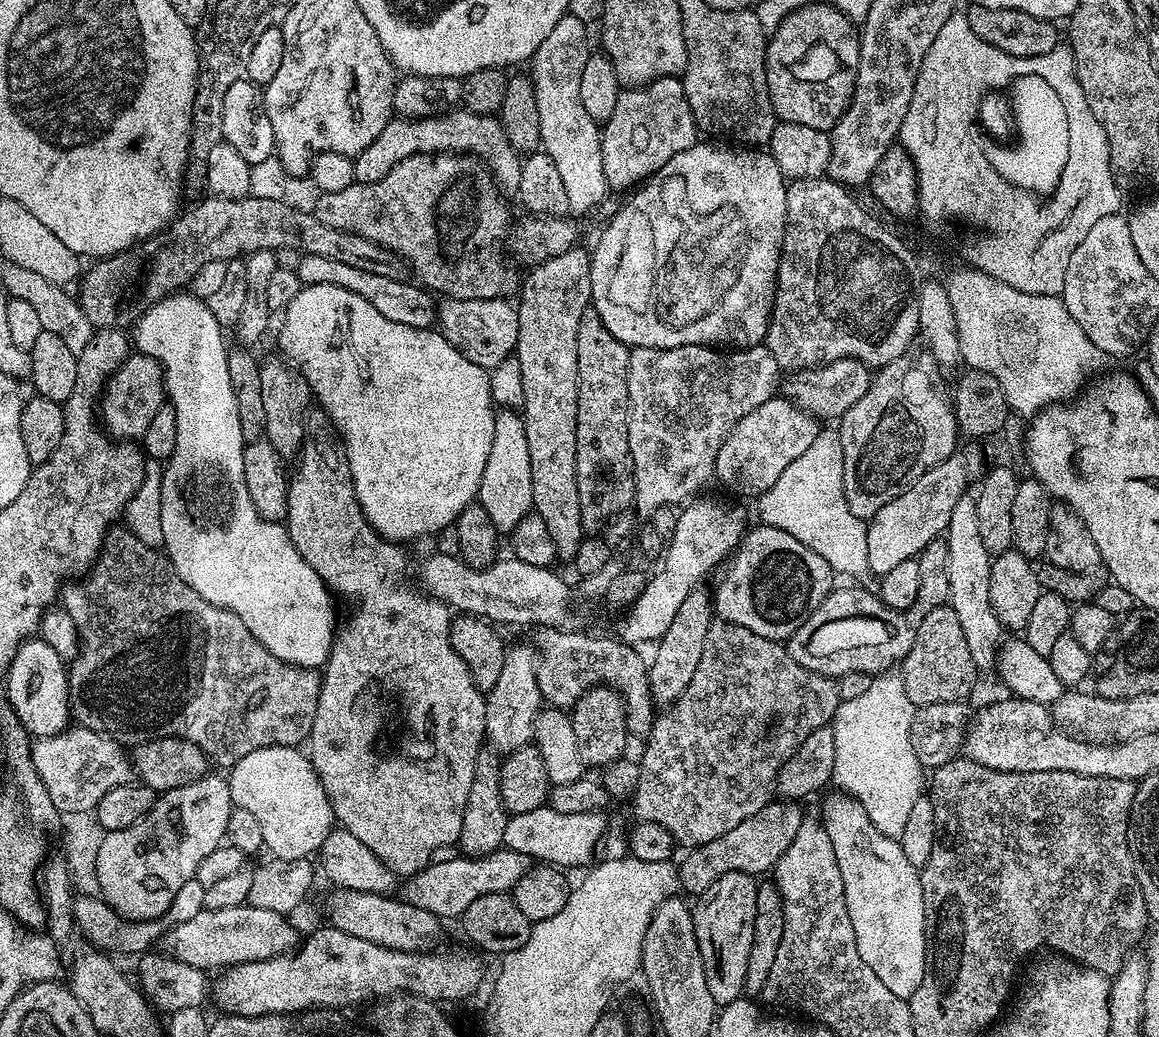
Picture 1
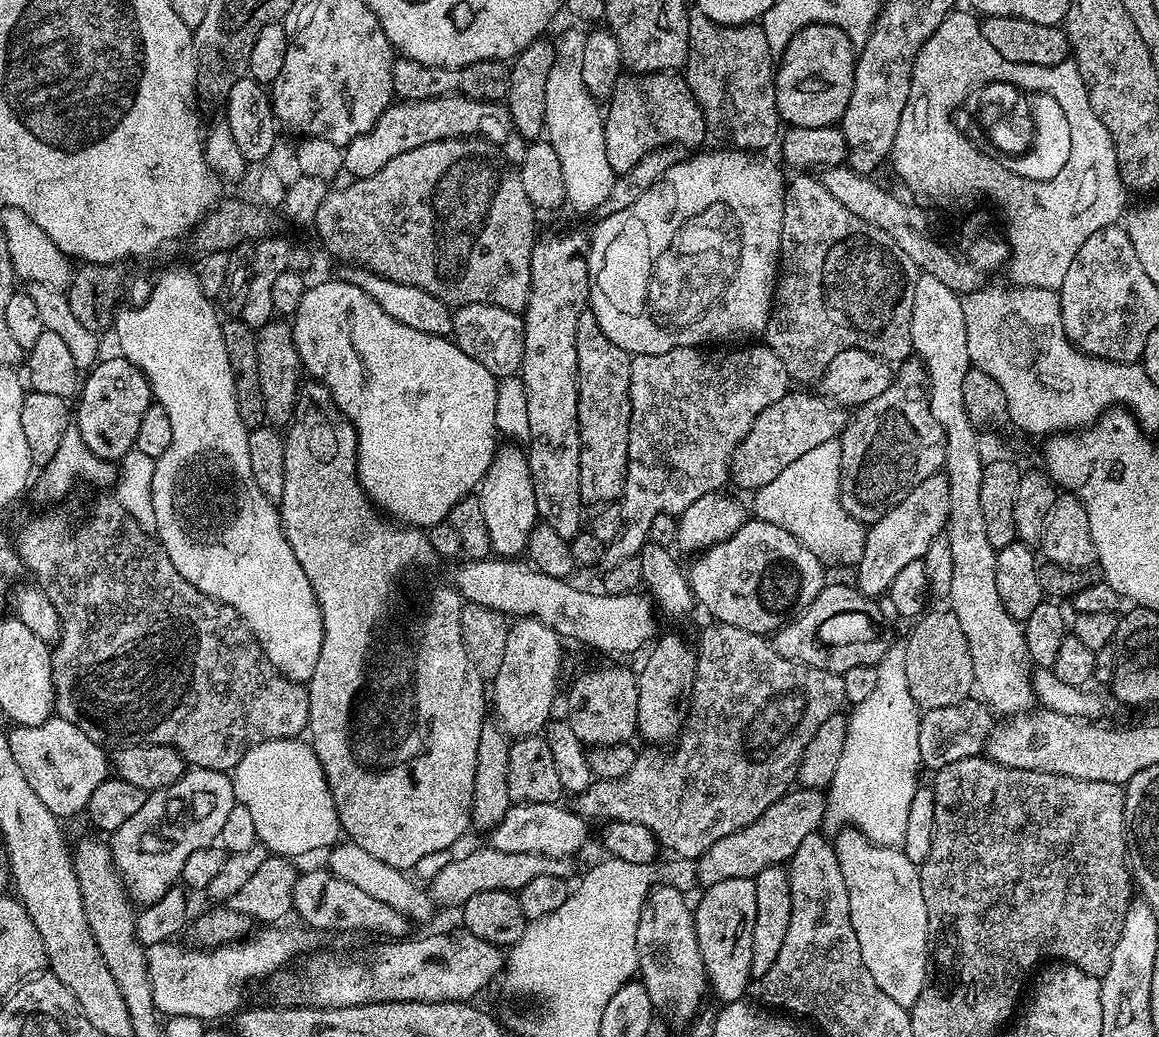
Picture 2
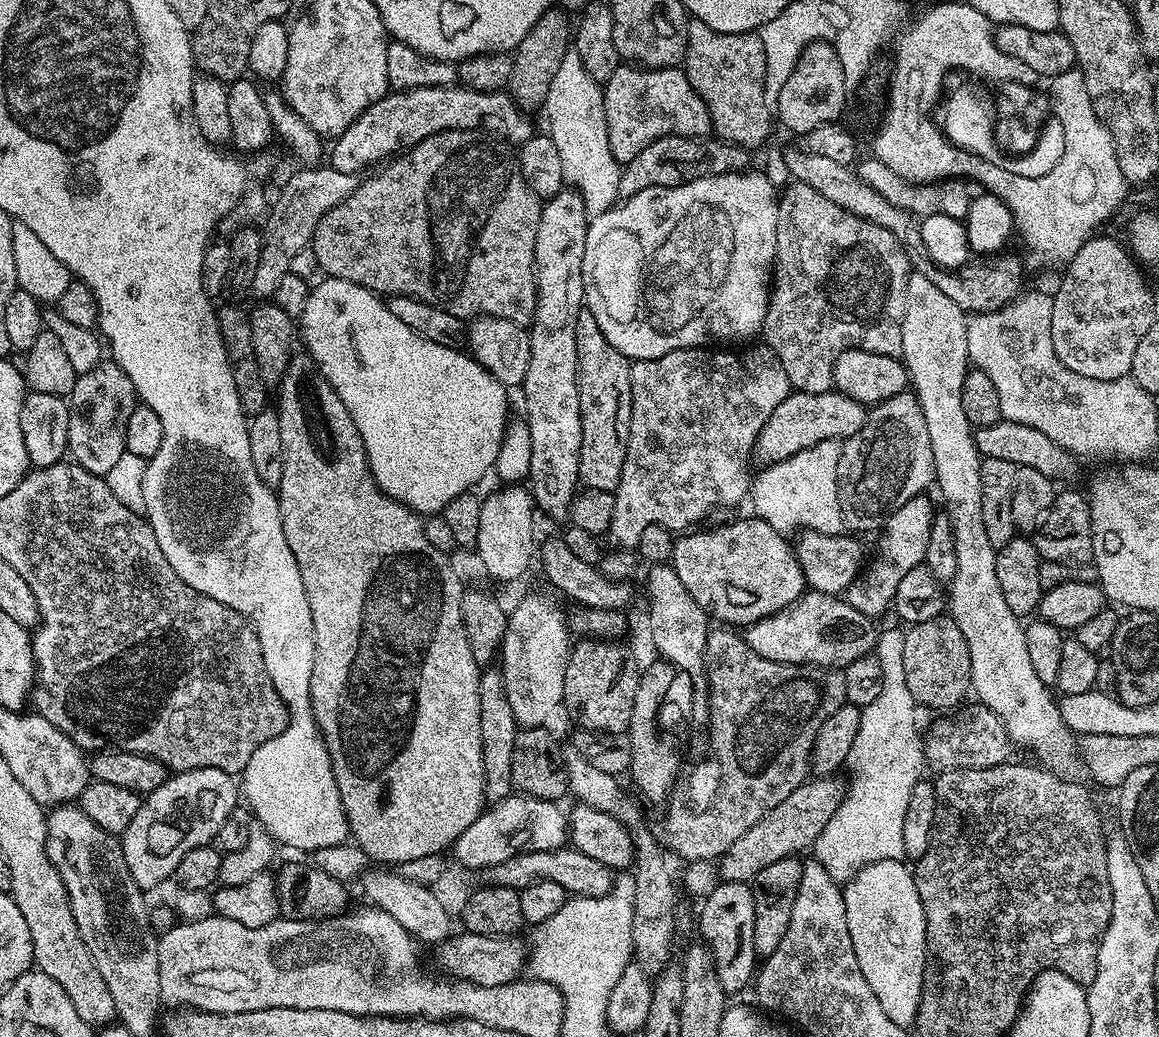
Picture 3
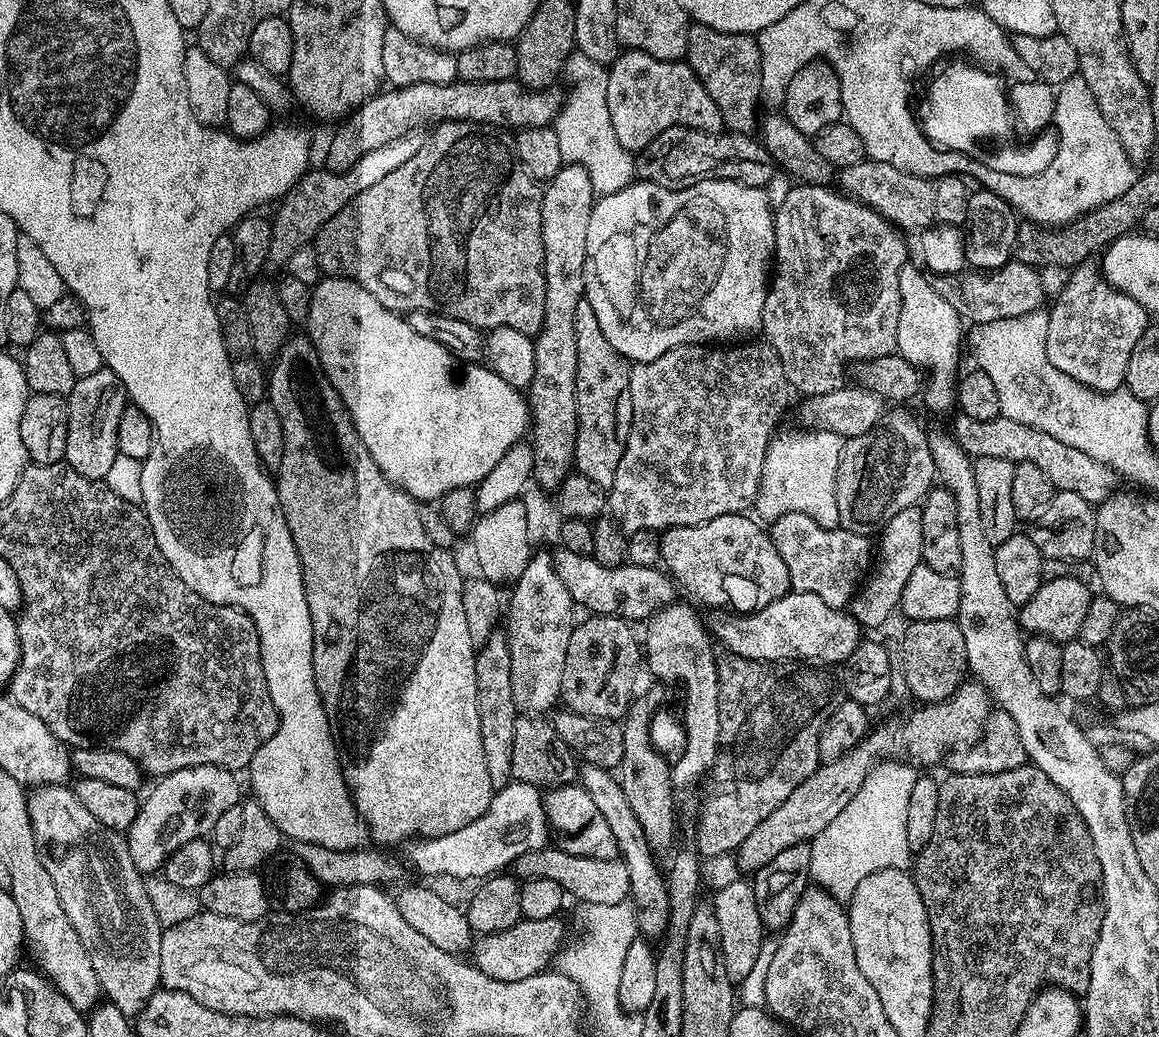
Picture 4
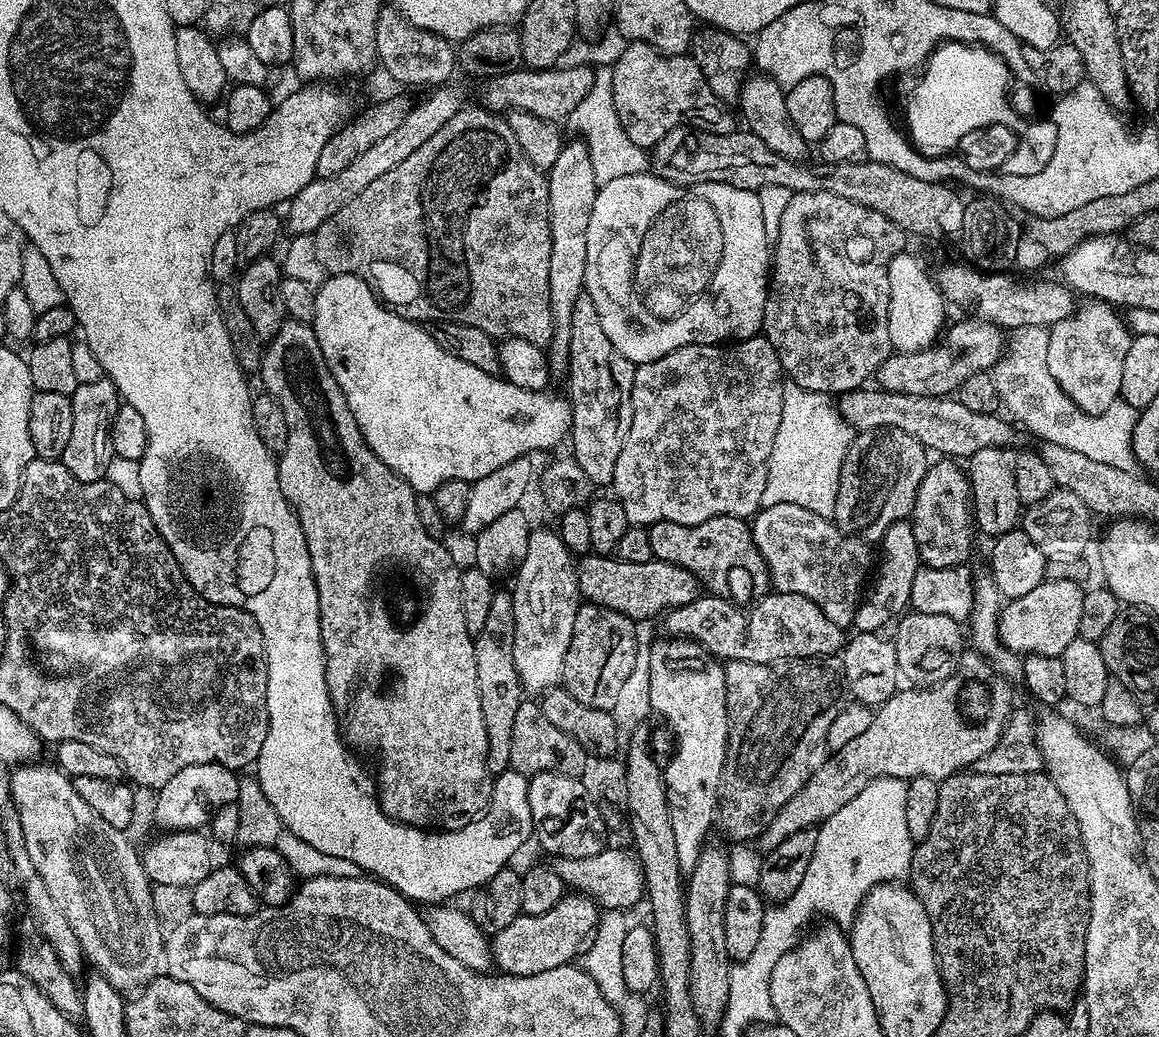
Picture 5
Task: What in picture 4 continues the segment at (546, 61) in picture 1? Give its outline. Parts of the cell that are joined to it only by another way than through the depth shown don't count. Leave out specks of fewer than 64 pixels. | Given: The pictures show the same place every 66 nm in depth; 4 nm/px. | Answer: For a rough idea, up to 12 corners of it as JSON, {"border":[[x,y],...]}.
{"border":[[573,51],[554,127],[597,197],[637,179],[614,134],[608,68]]}

